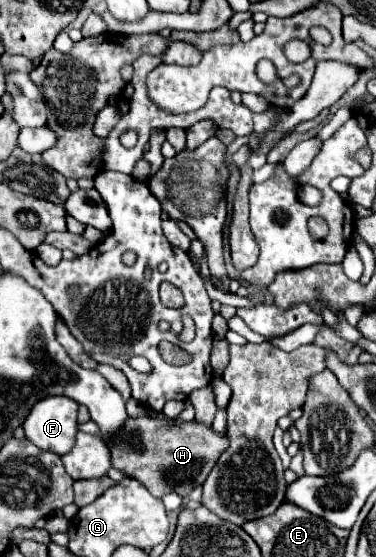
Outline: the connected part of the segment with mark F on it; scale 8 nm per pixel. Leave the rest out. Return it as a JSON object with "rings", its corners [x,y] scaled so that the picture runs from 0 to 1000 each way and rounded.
{"rings":[[[122,713],[101,720],[64,756],[69,785],[106,806],[154,817],[197,803],[207,777],[207,724],[181,713]]]}

